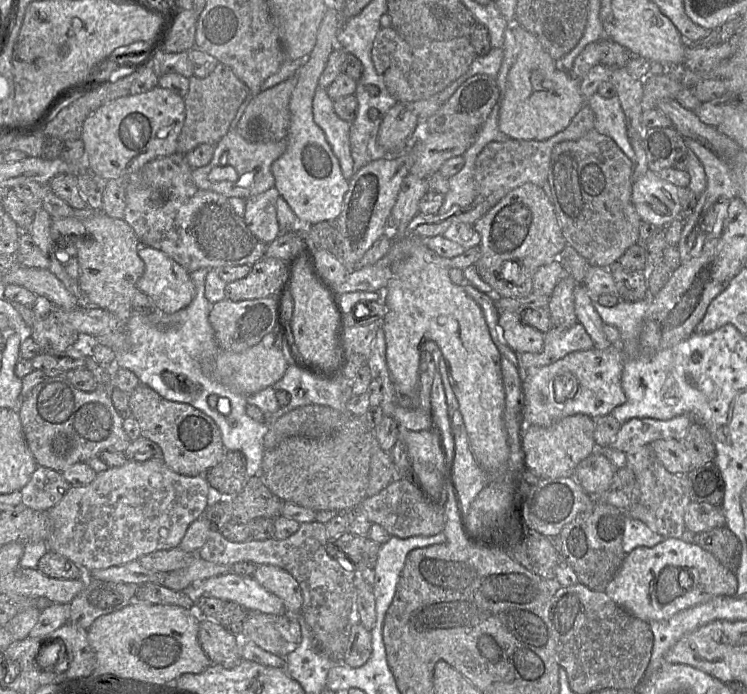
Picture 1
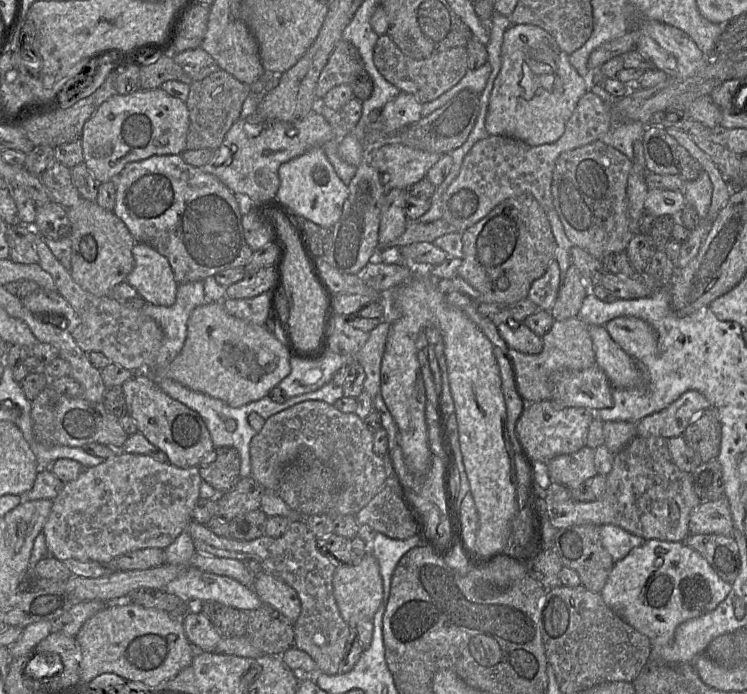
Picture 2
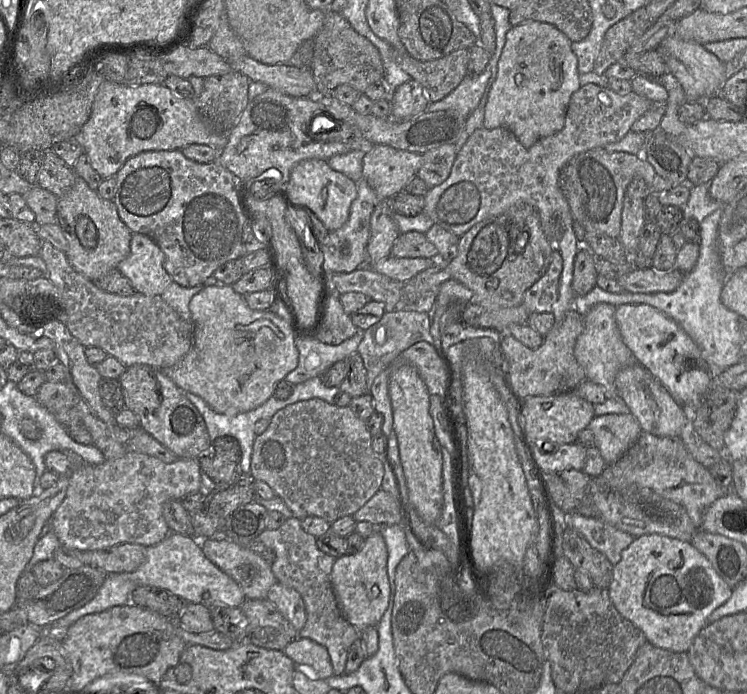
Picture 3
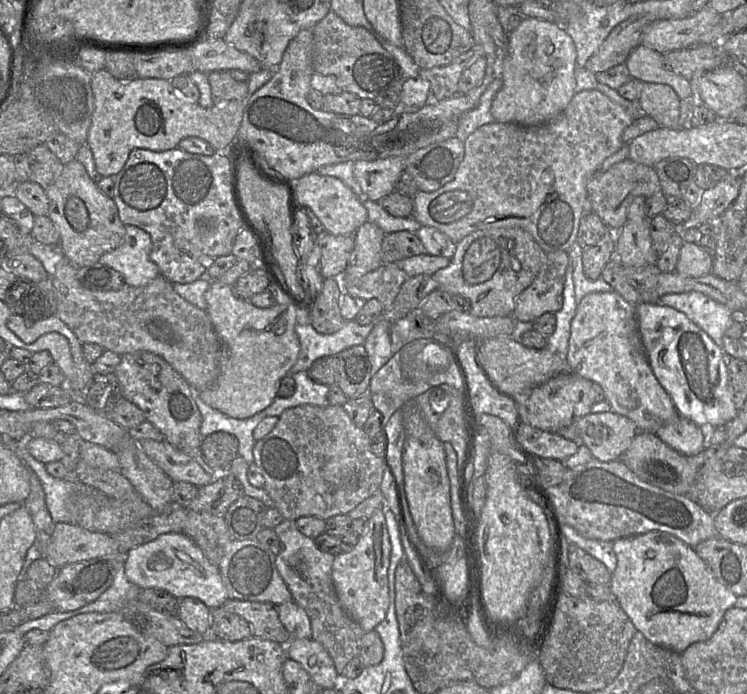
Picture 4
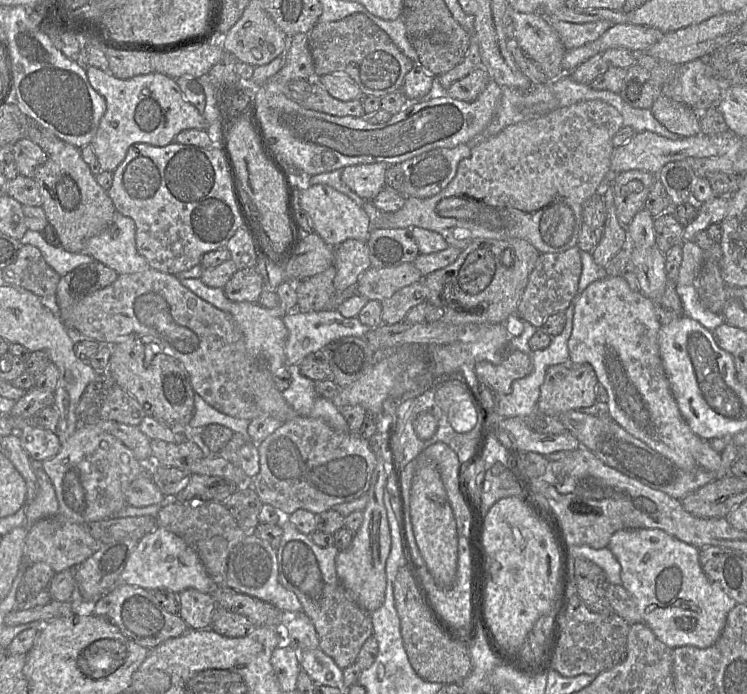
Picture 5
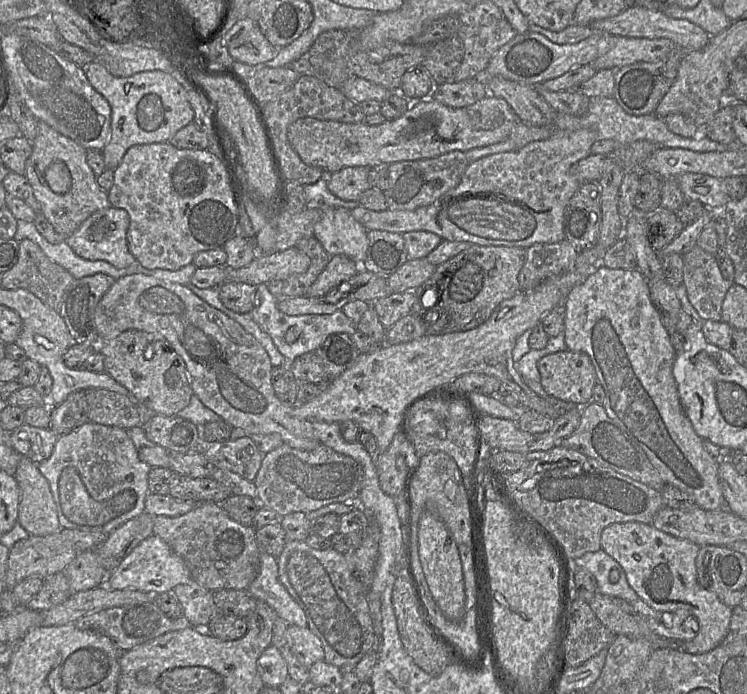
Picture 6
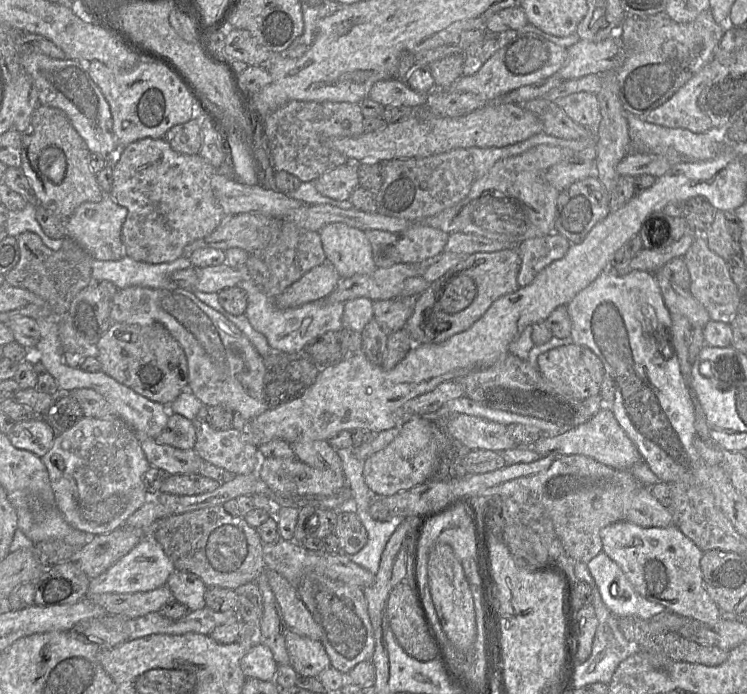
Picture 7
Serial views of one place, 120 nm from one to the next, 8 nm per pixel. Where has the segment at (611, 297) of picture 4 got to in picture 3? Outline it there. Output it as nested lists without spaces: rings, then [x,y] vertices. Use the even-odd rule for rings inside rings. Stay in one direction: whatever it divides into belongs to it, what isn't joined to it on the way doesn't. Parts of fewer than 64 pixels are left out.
[[[599,303],[593,306],[583,316],[584,328],[578,337],[574,355],[584,369],[586,379],[602,386],[609,397],[617,397],[615,379],[624,368],[637,364],[631,350],[624,343],[618,324],[616,322],[616,308],[612,304]]]

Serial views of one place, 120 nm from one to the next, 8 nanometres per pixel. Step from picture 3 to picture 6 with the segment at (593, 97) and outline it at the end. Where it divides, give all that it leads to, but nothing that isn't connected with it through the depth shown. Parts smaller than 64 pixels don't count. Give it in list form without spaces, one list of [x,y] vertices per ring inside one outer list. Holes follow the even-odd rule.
[[[592,129],[557,132],[547,140],[530,142],[521,149],[488,155],[470,163],[460,183],[428,206],[414,210],[373,211],[359,205],[350,211],[368,231],[381,230],[402,235],[410,231],[429,231],[442,240],[525,249],[538,243],[558,243],[565,240],[565,208],[582,184],[570,173],[570,168],[591,155],[591,146],[596,141],[597,133]]]

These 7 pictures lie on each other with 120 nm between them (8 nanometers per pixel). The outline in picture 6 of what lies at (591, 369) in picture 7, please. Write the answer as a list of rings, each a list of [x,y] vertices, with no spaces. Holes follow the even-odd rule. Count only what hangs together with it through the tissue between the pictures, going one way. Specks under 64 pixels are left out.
[[[566,350],[547,355],[538,361],[538,370],[549,396],[581,407],[592,401],[598,381],[586,353]]]

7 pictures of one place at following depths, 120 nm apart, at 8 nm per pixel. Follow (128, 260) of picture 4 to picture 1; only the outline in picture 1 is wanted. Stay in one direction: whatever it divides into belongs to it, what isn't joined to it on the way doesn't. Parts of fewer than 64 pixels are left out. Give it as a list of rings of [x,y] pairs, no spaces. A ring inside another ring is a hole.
[[[142,244],[138,254],[145,264],[145,271],[137,281],[137,289],[150,298],[156,311],[173,314],[191,303],[195,286],[185,268],[164,252],[148,245]]]

